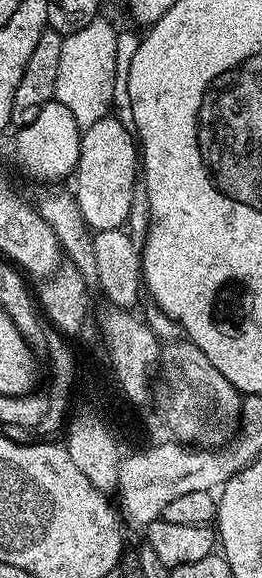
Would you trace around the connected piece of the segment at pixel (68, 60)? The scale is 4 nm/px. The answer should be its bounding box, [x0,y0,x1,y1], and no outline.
[54,17,119,129]

